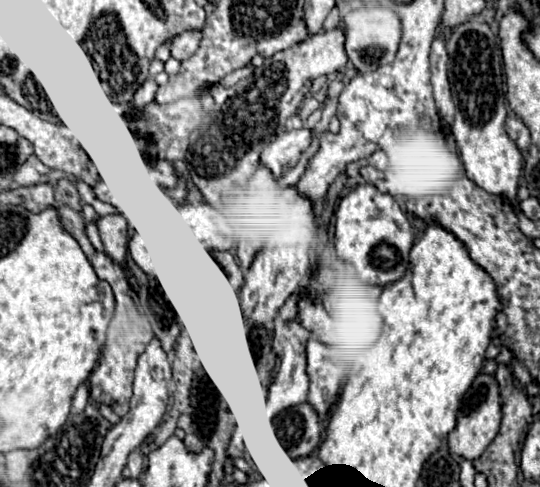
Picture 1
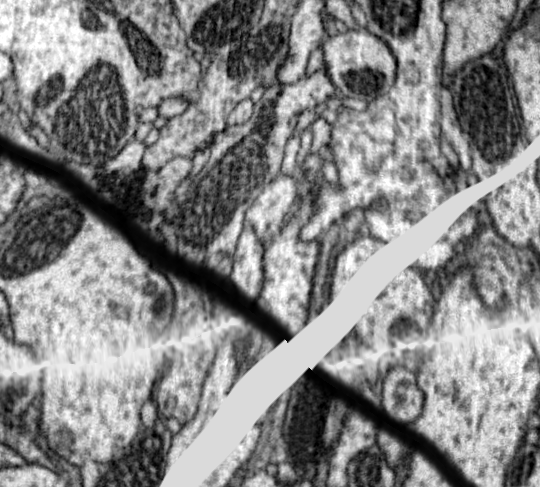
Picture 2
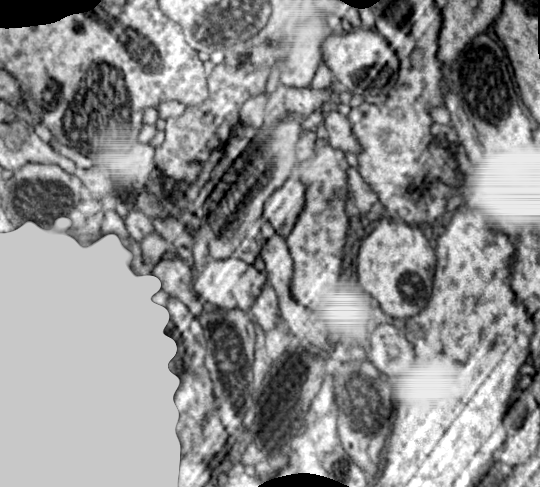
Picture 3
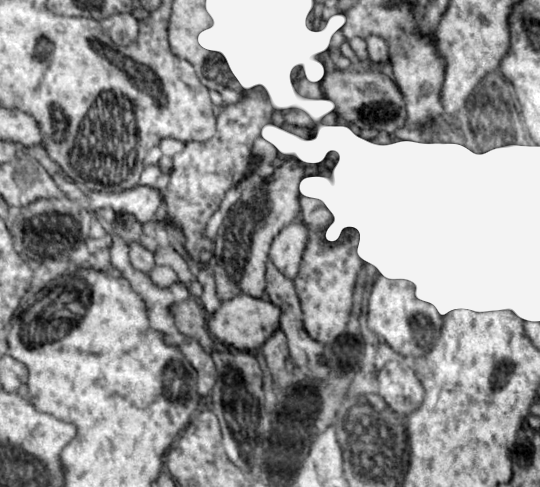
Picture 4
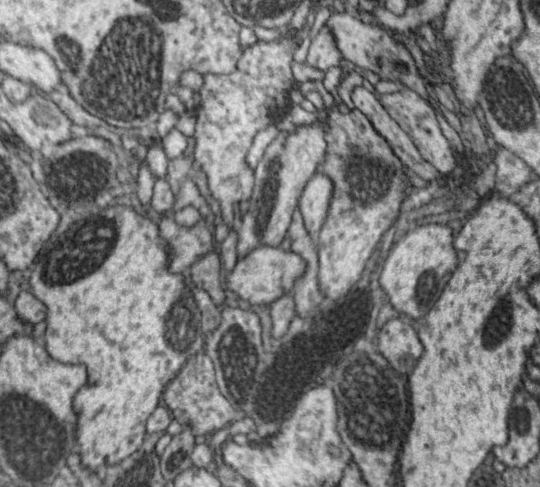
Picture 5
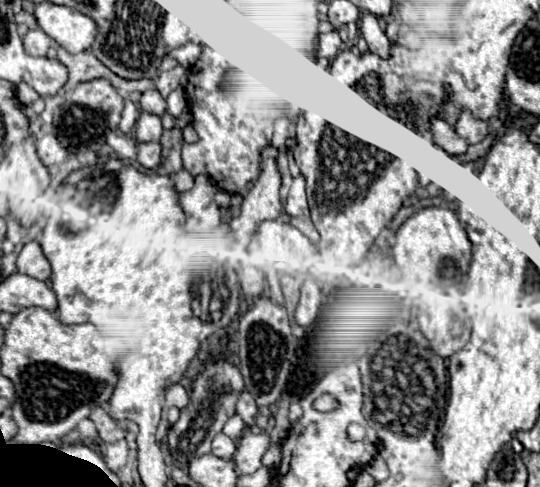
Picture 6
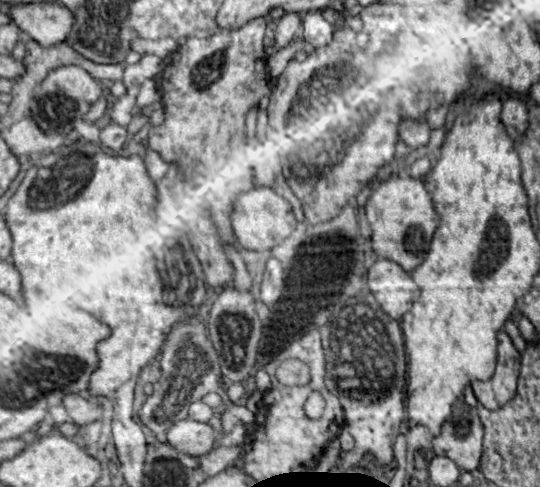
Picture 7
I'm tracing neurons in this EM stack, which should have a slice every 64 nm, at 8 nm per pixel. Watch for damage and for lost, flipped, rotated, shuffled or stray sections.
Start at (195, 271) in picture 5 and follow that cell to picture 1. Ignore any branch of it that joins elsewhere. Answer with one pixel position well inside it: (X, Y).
(113, 231)

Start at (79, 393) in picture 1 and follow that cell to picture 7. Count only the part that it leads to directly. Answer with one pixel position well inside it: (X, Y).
(150, 374)

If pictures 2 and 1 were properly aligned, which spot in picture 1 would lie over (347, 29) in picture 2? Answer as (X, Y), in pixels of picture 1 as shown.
(355, 4)

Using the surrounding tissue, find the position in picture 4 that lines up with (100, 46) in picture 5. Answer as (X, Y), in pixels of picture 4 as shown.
(84, 109)

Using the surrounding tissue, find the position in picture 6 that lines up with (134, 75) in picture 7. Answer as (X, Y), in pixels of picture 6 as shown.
(160, 84)

